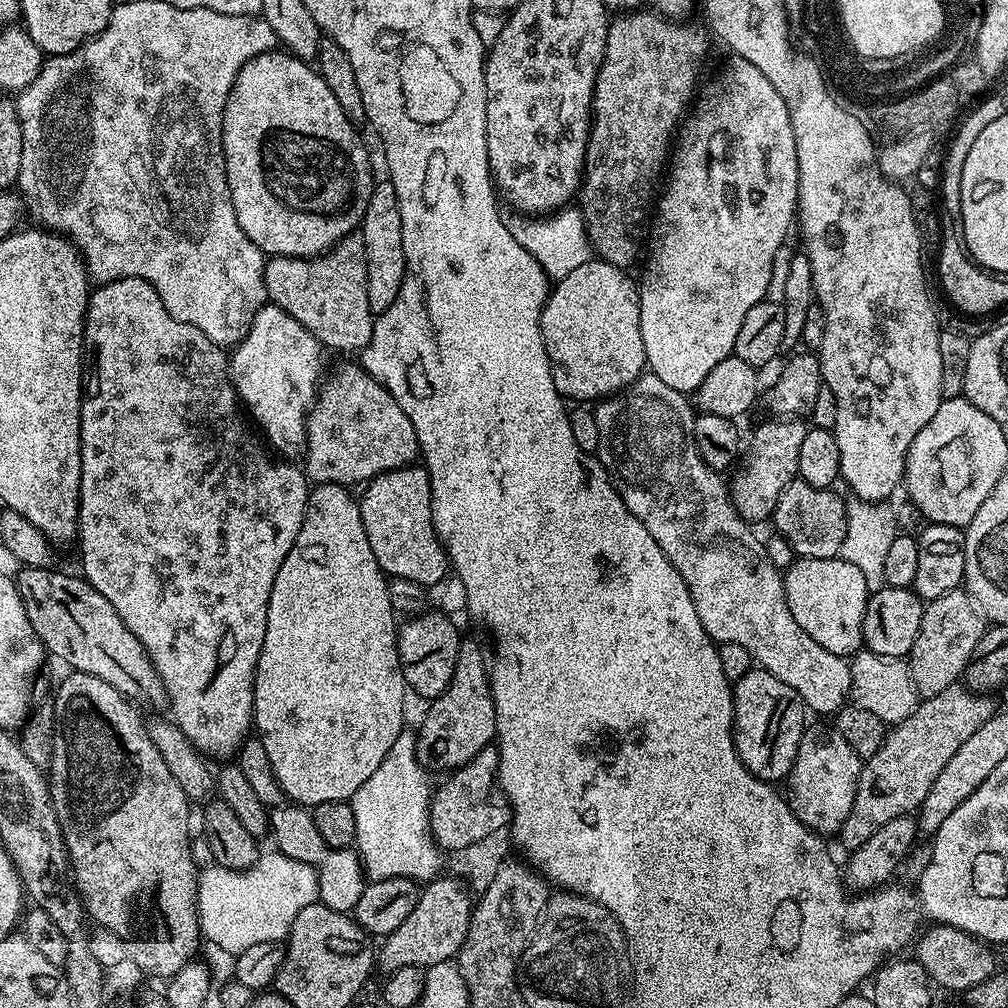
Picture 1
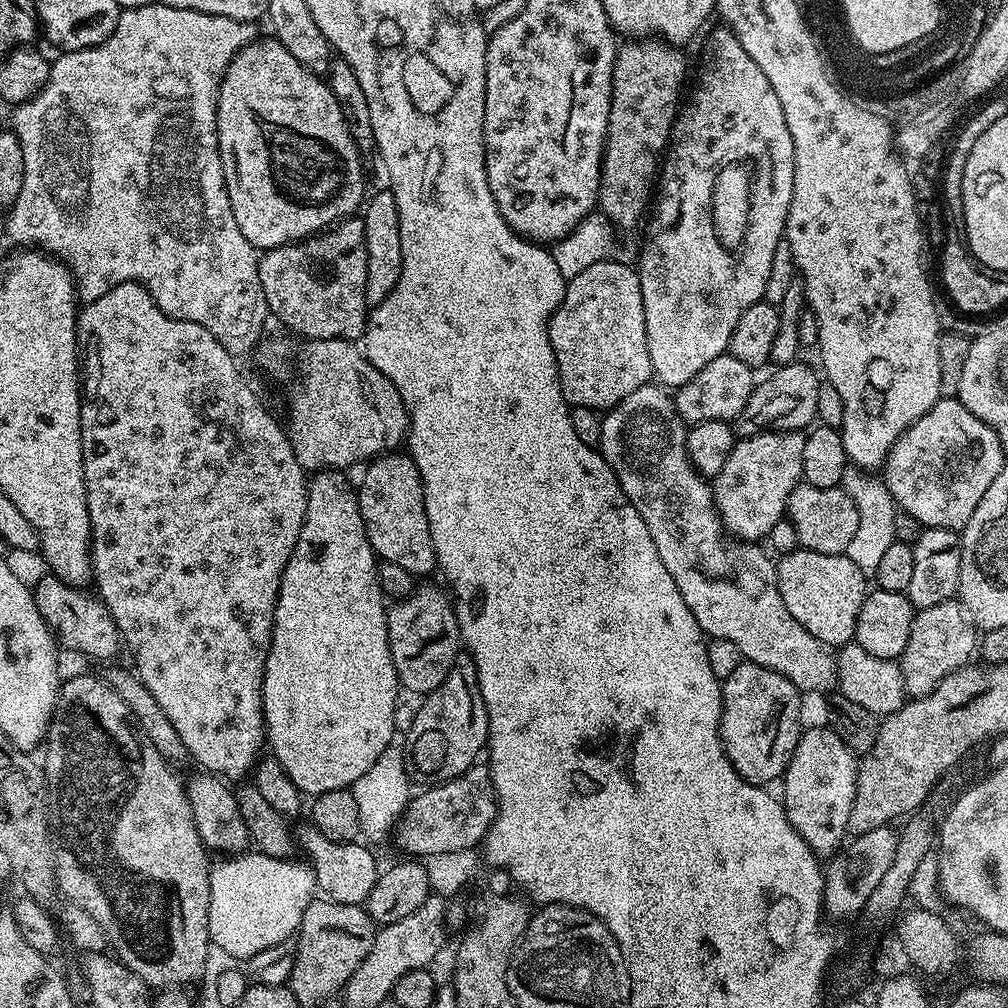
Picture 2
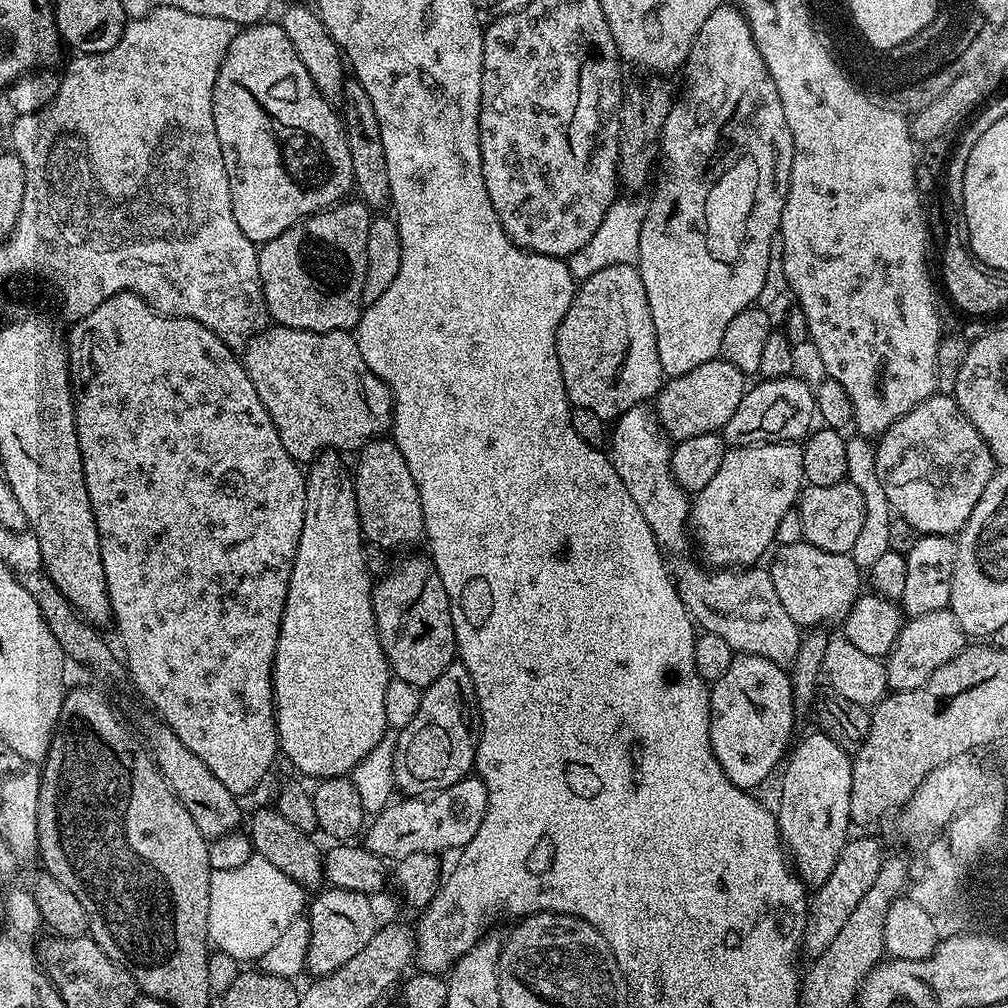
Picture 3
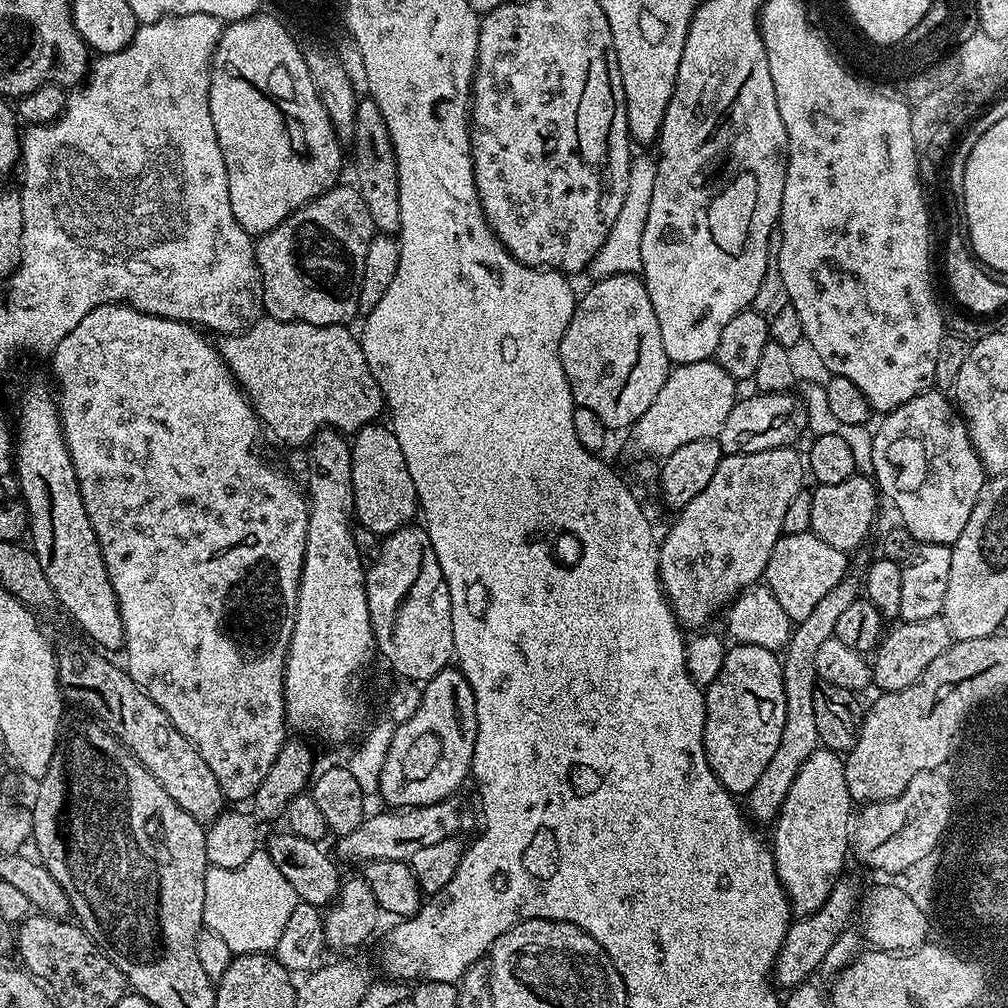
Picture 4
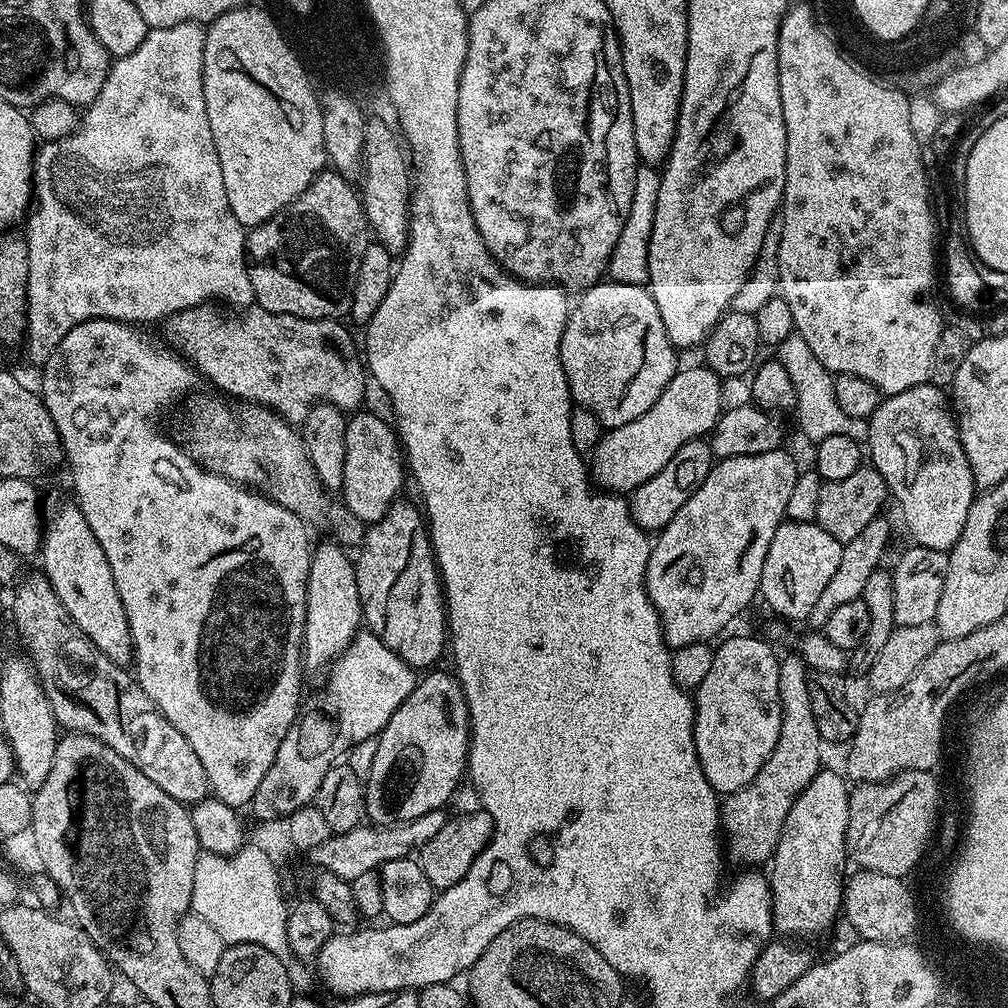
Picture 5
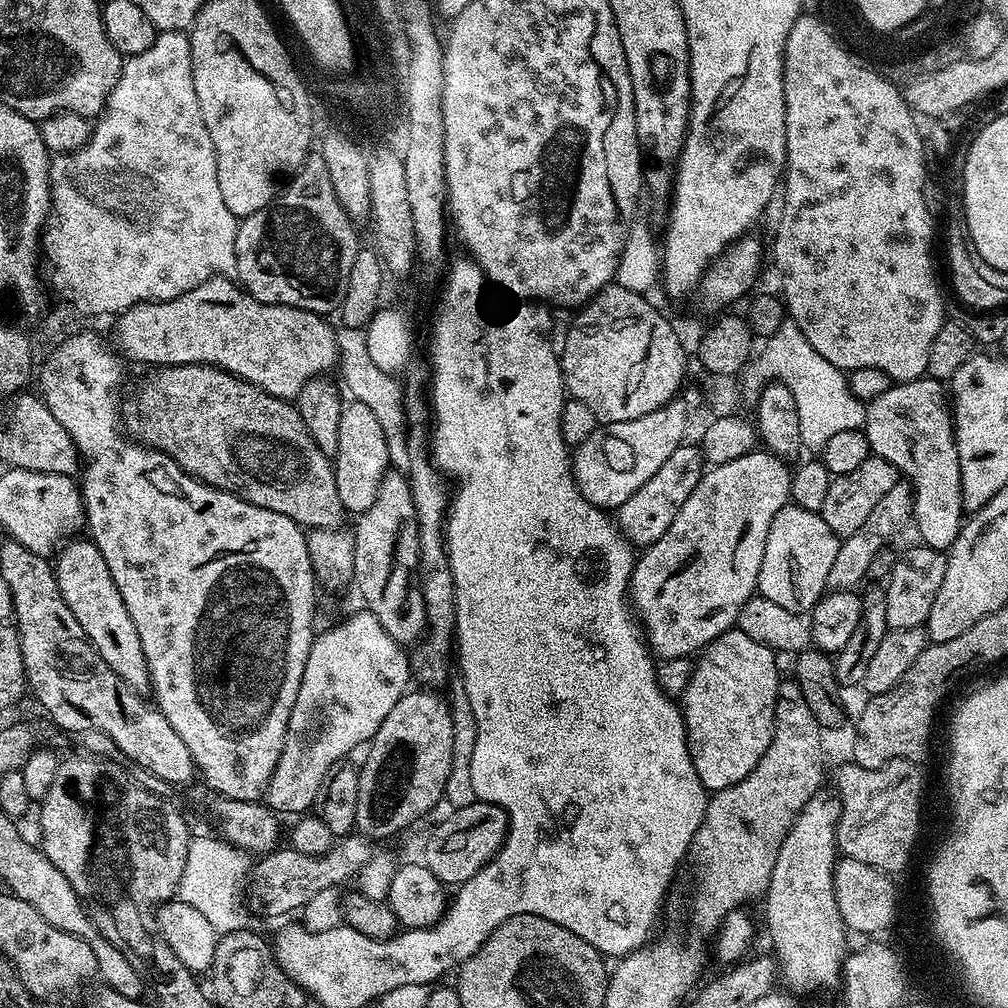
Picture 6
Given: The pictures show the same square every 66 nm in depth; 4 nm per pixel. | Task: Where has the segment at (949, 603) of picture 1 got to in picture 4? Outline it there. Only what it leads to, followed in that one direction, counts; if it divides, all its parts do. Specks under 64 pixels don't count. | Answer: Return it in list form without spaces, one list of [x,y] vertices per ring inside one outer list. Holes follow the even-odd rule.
[[[943,615],[926,618],[926,622],[900,622],[892,627],[883,633],[870,660],[871,683],[877,684],[880,692],[906,690],[906,686],[916,683],[922,670],[926,670],[926,666],[930,666],[938,654],[942,654],[954,643]],[[896,626],[897,628],[892,628]]]

